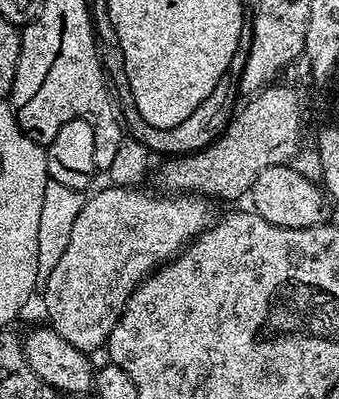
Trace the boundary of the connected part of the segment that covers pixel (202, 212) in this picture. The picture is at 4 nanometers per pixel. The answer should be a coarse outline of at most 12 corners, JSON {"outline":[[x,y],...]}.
{"outline":[[105,186],[40,298],[89,354],[211,201]]}

